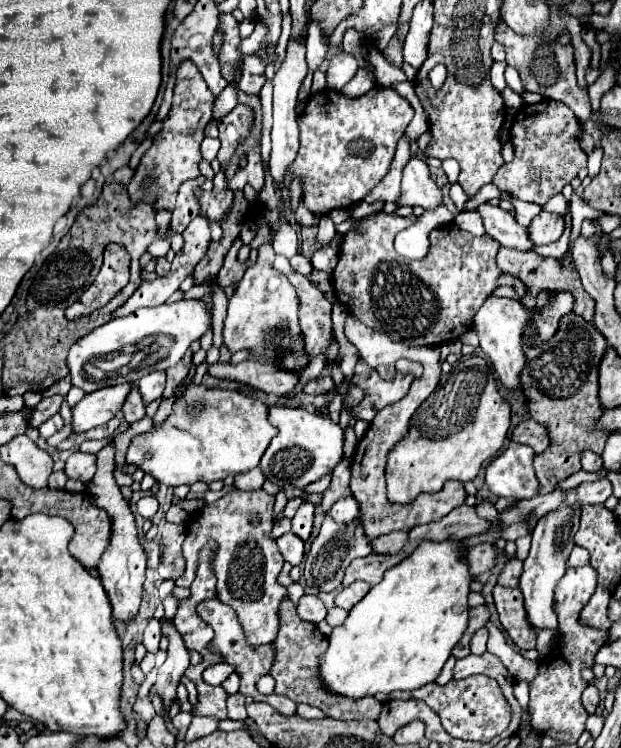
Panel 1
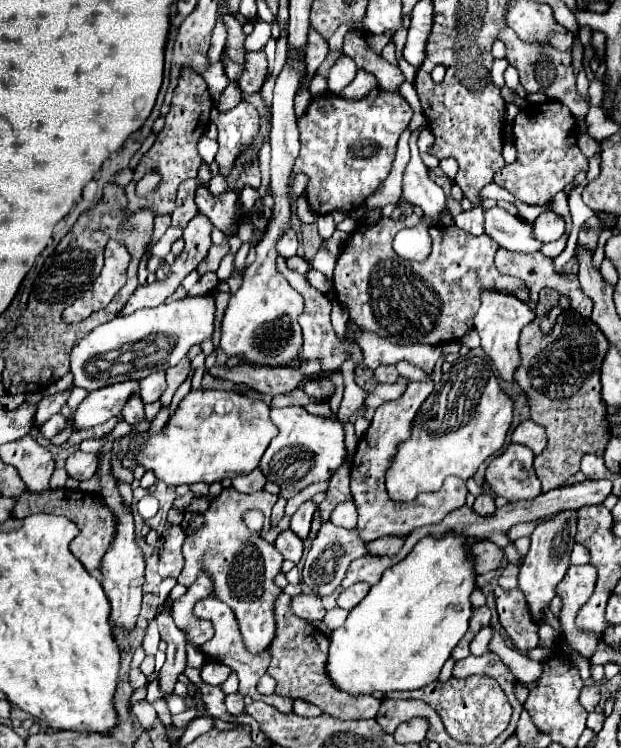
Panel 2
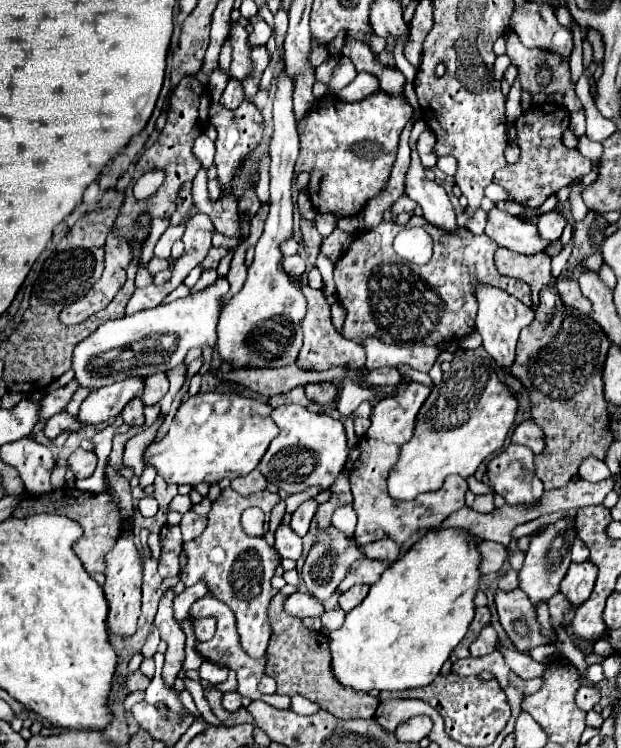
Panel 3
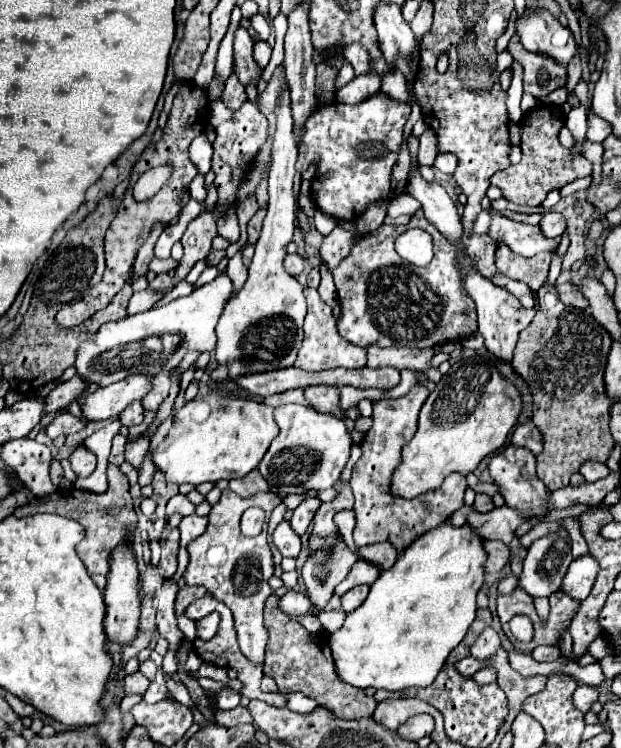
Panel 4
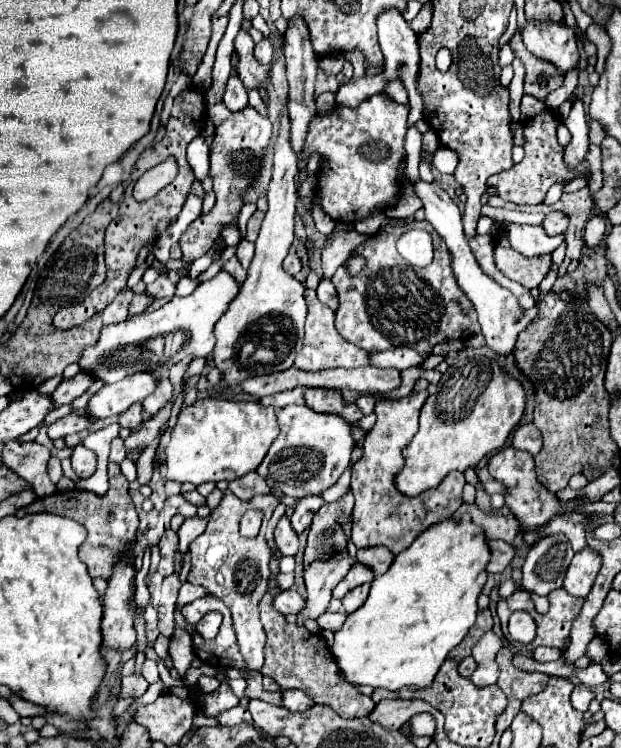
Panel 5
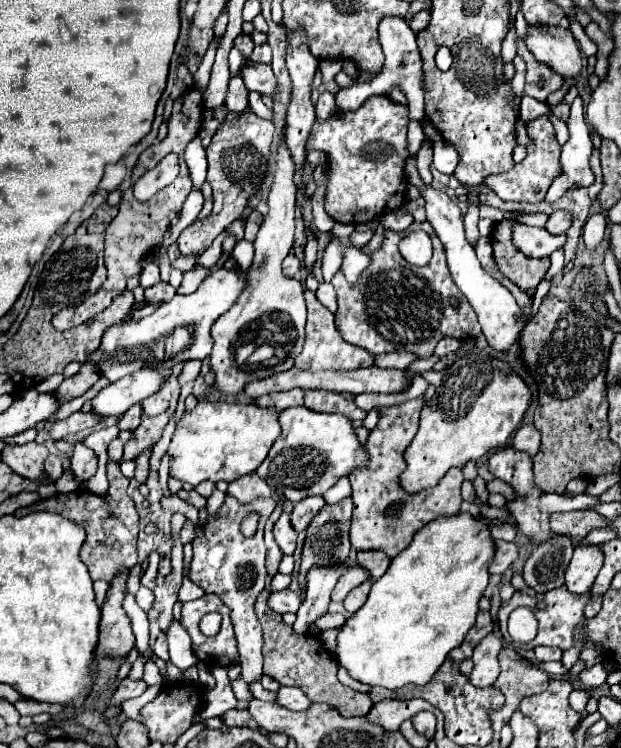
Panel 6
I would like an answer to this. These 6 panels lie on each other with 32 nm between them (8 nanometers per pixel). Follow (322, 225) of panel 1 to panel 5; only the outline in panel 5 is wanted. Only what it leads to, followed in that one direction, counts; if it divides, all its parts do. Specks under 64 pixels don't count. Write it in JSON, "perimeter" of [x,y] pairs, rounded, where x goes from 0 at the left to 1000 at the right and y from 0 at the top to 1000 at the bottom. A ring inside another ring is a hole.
{"perimeter":[[[514,257],[504,265],[502,290],[506,299],[514,310],[530,314],[541,302],[541,295],[536,295],[519,279],[517,274],[509,271],[514,266]]]}

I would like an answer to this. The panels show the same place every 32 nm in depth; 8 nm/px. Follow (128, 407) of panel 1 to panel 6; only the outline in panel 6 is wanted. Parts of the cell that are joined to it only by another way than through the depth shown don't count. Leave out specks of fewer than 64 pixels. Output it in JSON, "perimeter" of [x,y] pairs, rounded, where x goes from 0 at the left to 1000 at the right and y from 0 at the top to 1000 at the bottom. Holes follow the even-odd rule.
{"perimeter":[[[219,540],[206,551],[200,551],[200,556],[193,556],[190,572],[193,575],[219,575],[225,570],[225,561],[229,561],[229,543]]]}

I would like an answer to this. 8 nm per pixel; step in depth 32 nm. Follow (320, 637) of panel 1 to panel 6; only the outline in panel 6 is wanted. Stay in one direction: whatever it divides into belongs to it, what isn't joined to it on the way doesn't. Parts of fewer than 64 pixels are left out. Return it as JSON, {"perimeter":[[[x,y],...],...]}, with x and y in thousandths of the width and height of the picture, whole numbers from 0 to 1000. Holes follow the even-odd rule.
{"perimeter":[[[425,786],[425,791],[419,794],[419,799],[412,799],[412,824],[422,834],[422,845],[425,845],[425,901],[448,909],[454,917],[477,917],[483,920],[499,939],[525,939],[535,941],[538,947],[548,949],[551,957],[589,957],[593,949],[599,947],[599,939],[593,933],[593,928],[586,925],[573,925],[554,914],[548,914],[548,909],[541,906],[541,882],[528,874],[525,864],[519,861],[519,856],[512,850],[502,848],[473,848],[470,837],[461,837],[454,832],[454,824],[438,818],[428,810],[435,786]]]}

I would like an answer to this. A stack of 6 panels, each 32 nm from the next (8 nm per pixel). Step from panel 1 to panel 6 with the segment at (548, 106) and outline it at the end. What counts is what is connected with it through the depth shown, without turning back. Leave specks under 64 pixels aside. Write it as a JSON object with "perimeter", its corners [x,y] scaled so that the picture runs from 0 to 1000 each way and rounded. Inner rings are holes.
{"perimeter":[[[879,155],[857,160],[850,166],[850,179],[860,184],[860,195],[850,198],[850,209],[837,219],[828,219],[824,227],[808,230],[808,233],[792,233],[792,235],[779,238],[779,249],[795,254],[808,267],[866,270],[879,262],[889,241],[902,233],[902,193],[892,182],[889,163]]]}

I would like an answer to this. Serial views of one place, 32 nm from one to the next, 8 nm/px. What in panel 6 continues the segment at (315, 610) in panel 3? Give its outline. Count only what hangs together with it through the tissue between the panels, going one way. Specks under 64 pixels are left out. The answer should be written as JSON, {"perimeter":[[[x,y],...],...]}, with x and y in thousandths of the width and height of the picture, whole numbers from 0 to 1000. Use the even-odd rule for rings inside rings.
{"perimeter":[[[464,786],[451,789],[451,791],[435,791],[435,797],[432,797],[432,813],[438,813],[448,821],[477,818],[483,807],[486,807],[486,797]]]}

